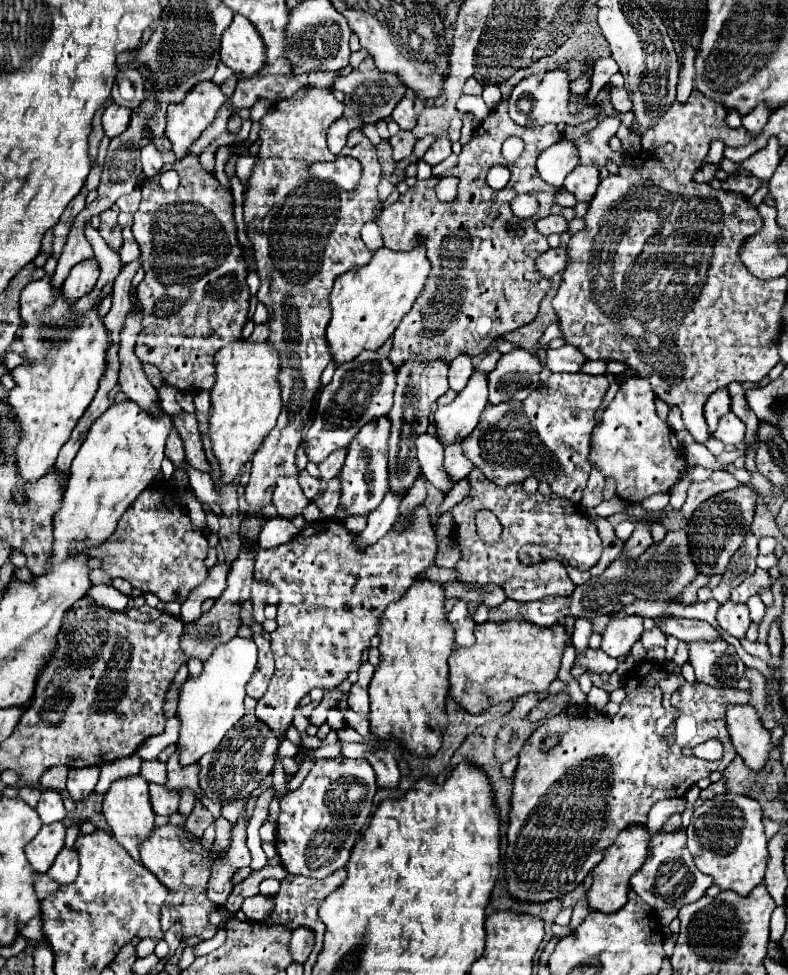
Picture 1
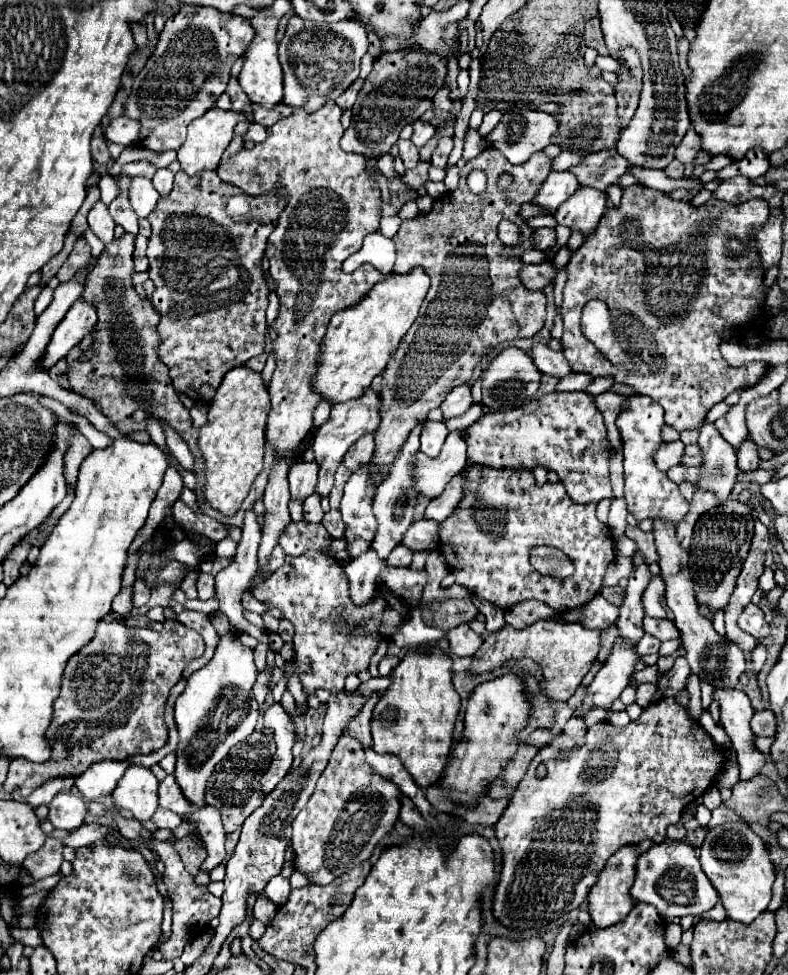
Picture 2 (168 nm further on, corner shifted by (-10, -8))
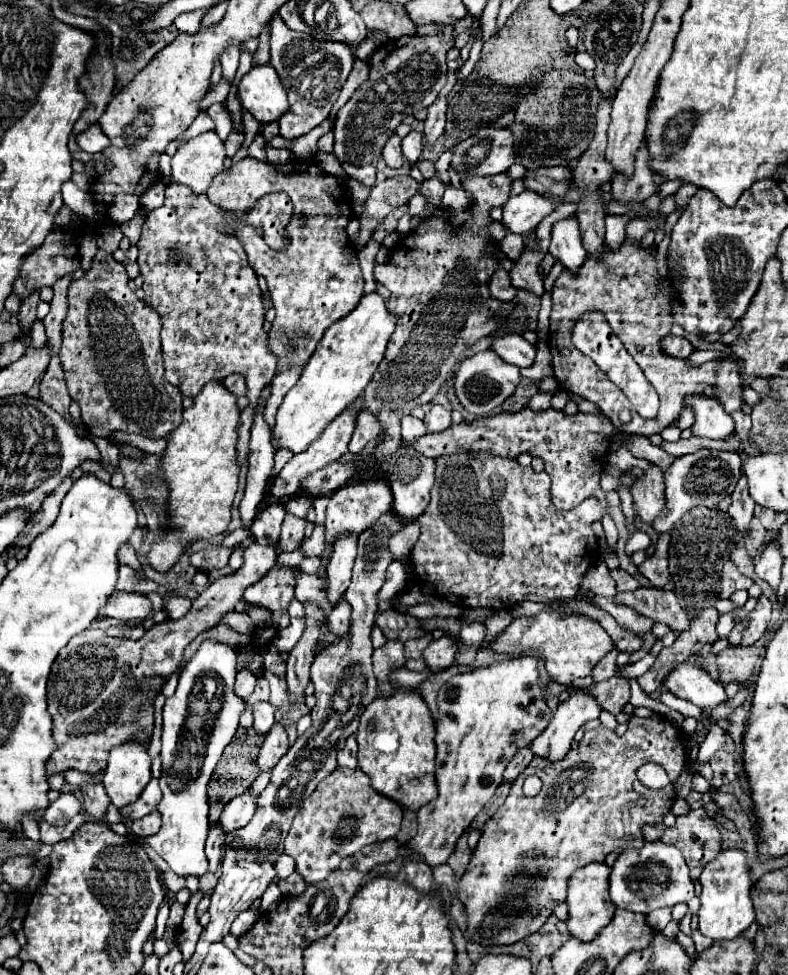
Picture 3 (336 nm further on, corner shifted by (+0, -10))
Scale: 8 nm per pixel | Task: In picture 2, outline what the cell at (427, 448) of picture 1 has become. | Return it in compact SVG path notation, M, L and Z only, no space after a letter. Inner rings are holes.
M425 420L423 422L423 432L421 432L421 452L425 452L427 456L435 458L439 456L439 450L447 438L447 426L443 422L431 422Z

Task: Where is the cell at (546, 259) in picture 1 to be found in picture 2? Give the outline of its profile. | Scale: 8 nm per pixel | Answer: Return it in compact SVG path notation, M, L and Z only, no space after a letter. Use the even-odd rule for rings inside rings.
M553 262L527 264L521 268L521 280L527 290L543 290L547 284L553 282L553 276L555 276Z

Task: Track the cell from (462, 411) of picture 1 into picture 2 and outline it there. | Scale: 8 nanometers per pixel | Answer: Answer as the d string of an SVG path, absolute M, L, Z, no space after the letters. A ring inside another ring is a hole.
M451 432L437 458L421 460L421 450L415 454L413 466L413 488L419 496L433 500L437 498L447 482L467 466L467 444L461 438L461 432Z

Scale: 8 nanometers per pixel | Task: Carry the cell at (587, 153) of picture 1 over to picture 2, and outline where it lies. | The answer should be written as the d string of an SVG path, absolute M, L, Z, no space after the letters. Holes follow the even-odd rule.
M565 150L565 152L561 152L555 160L553 160L553 170L567 170L567 168L571 168L571 166L575 166L575 164L579 164L583 160L583 154L579 154L579 152L573 152L573 150Z

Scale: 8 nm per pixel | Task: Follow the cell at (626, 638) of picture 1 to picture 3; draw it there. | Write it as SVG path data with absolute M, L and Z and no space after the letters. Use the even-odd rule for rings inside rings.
M575 690L565 702L559 704L549 726L531 742L535 756L549 760L561 760L571 748L575 732L591 718L599 718L601 706L595 696L585 690Z

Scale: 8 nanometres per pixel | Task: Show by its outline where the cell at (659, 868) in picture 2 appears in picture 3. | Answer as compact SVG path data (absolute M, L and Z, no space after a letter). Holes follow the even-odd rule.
M647 842L641 850L625 850L613 864L609 884L609 894L617 908L641 914L657 908L673 908L679 902L687 904L695 896L695 884L681 852L663 842Z

